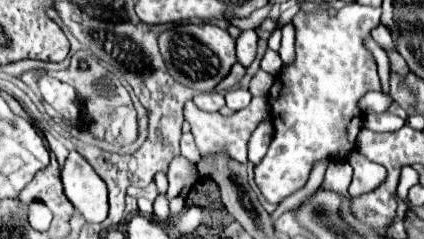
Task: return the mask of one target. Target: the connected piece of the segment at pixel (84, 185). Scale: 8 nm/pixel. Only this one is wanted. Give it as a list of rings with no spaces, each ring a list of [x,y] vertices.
[[[72,150],[62,168],[64,194],[86,222],[104,222],[108,216],[106,182],[94,172],[86,158]]]

